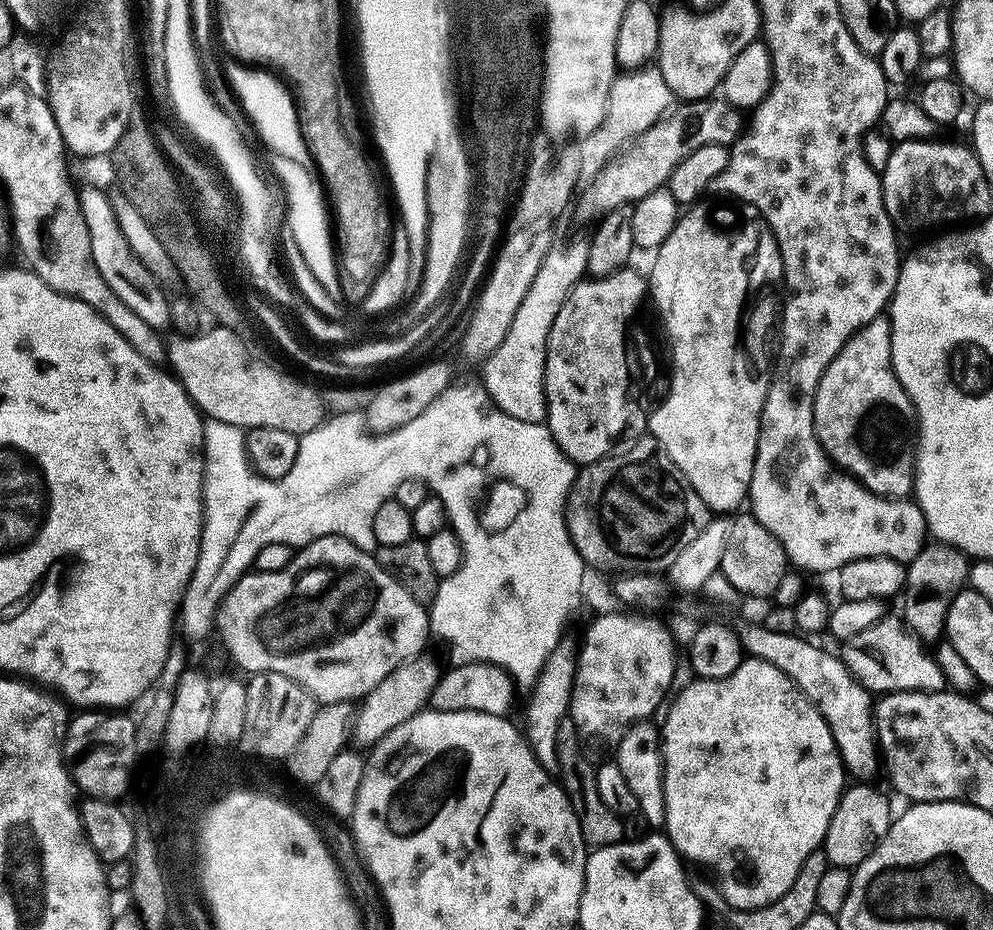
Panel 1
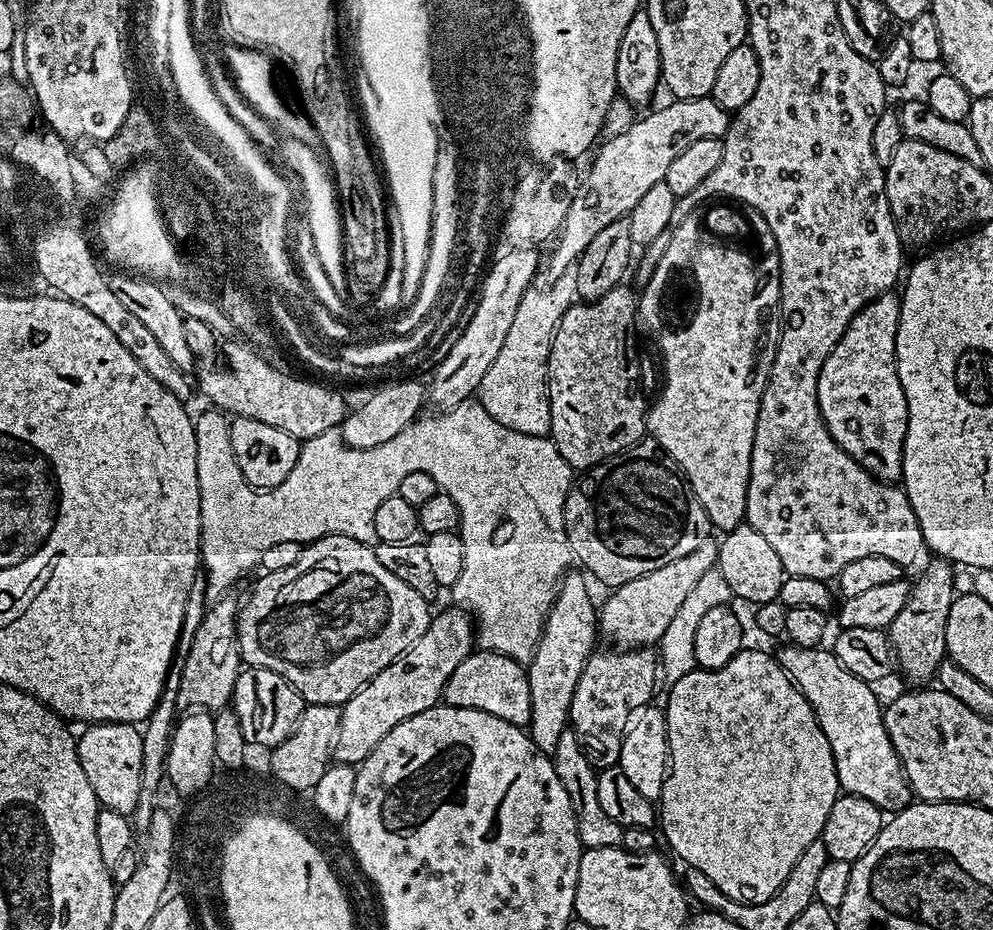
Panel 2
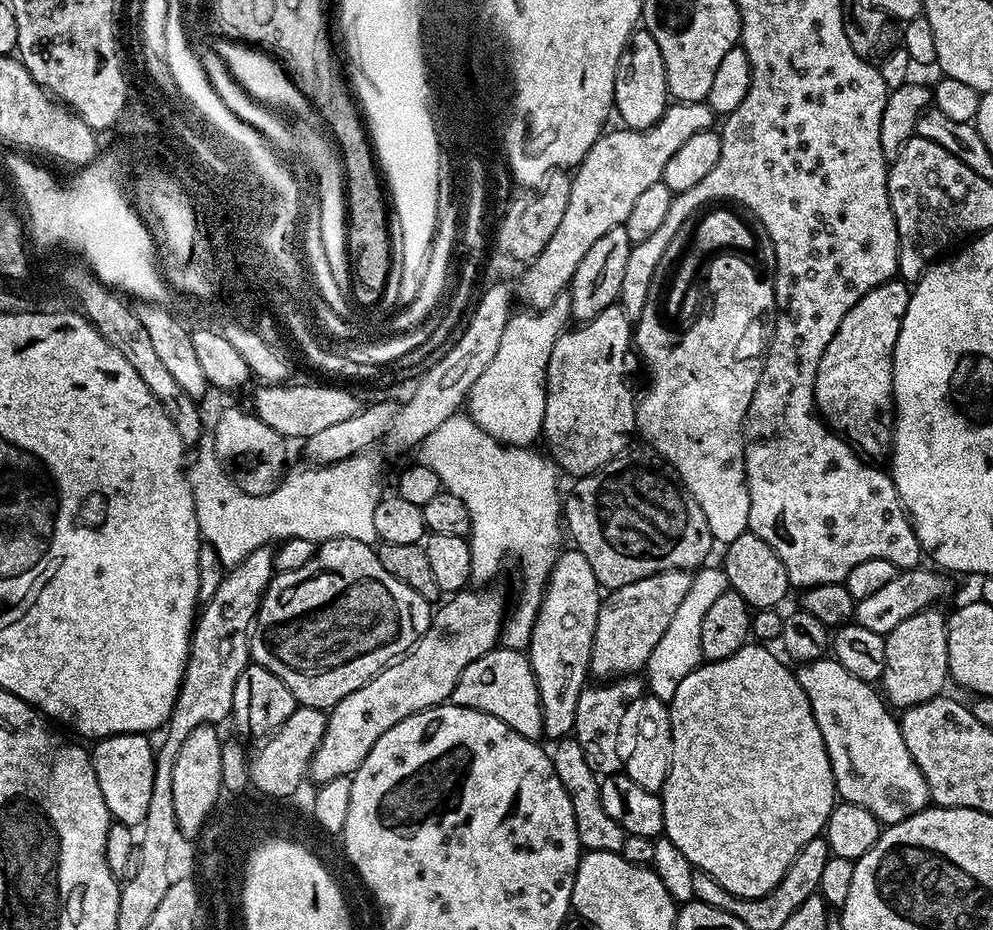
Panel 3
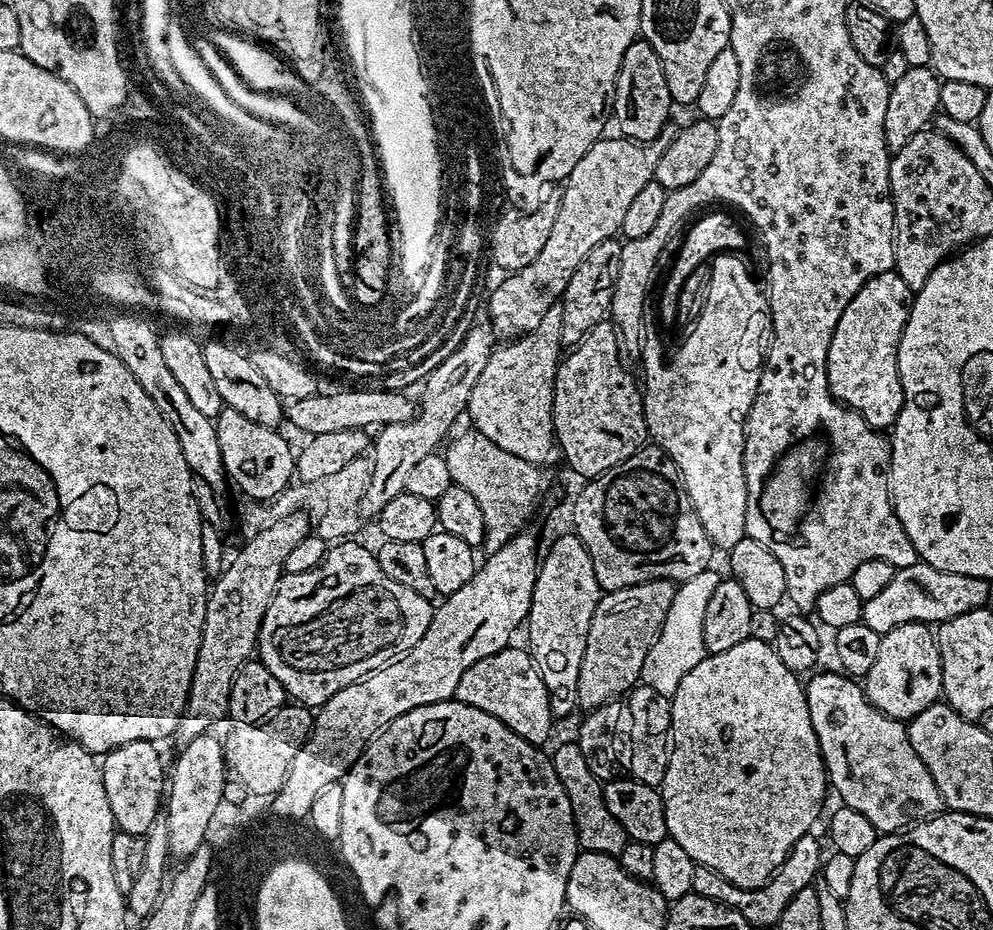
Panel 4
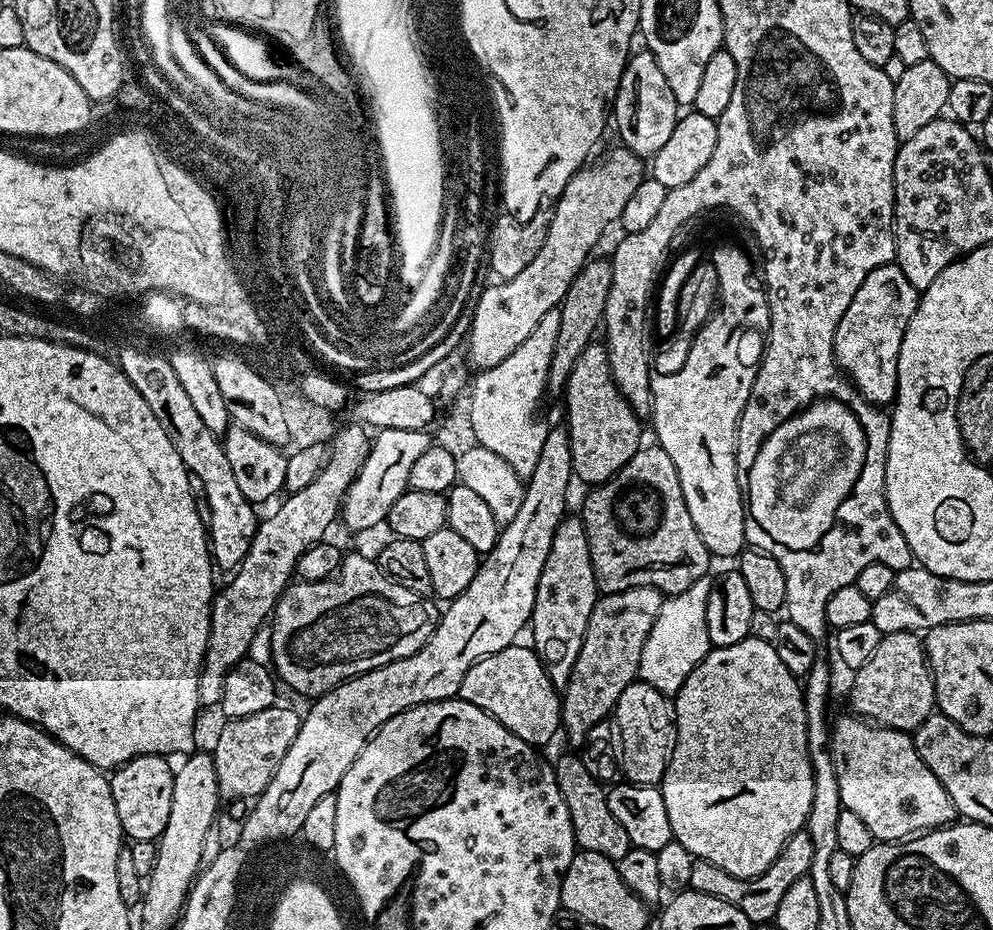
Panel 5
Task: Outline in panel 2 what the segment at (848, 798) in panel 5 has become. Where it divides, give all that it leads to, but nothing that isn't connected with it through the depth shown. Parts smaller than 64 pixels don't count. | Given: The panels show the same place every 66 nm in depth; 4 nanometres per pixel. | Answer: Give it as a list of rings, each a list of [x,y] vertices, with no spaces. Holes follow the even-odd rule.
[[[789,643],[787,647],[778,652],[780,665],[784,667],[784,673],[792,679],[793,684],[799,688],[806,702],[810,702],[818,718],[818,726],[822,726],[822,734],[826,734],[826,742],[830,742],[841,789],[849,796],[874,802],[874,806],[878,806],[885,814],[895,814],[908,807],[913,803],[914,793],[904,776],[904,767],[900,764],[898,754],[886,734],[882,700],[880,704],[875,690],[872,689],[875,687],[869,681],[850,674],[850,670],[846,670],[846,666],[842,666],[842,662],[836,657],[835,651],[828,649],[827,652],[827,647],[799,648],[793,643]]]

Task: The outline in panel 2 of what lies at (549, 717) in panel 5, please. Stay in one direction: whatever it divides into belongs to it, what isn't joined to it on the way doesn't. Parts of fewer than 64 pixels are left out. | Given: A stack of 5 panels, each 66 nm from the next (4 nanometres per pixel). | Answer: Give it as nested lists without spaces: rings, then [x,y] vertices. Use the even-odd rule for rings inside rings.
[[[473,650],[465,660],[458,662],[458,670],[454,670],[446,682],[442,700],[447,707],[482,710],[523,729],[527,729],[532,717],[530,682],[525,665],[506,654],[487,650]]]

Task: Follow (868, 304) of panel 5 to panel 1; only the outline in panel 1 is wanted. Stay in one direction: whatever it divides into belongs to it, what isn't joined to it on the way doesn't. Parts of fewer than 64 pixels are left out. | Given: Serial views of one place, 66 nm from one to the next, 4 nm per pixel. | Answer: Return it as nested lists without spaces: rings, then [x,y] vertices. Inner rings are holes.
[[[887,315],[876,316],[870,322],[863,324],[857,332],[838,350],[838,354],[826,366],[821,380],[818,382],[816,394],[813,398],[813,428],[816,431],[818,442],[824,448],[825,454],[836,465],[837,468],[851,474],[875,493],[876,496],[885,498],[904,498],[913,491],[914,488],[914,409],[912,399],[906,394],[902,382],[897,378],[896,371],[892,369],[892,322]]]

